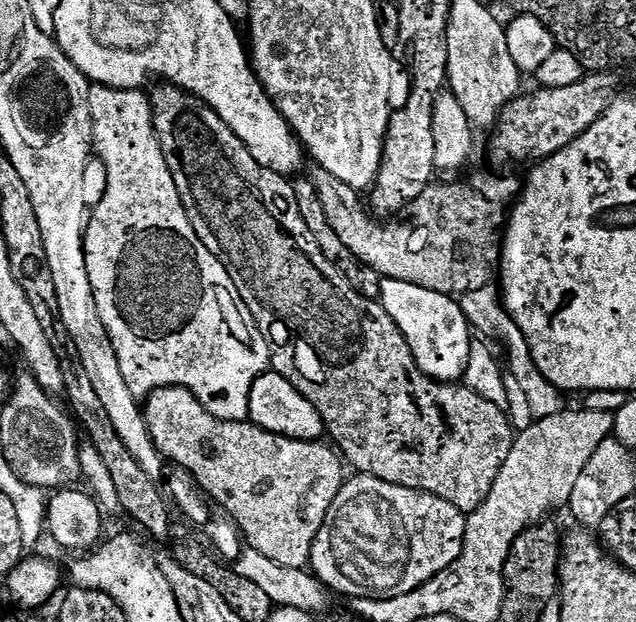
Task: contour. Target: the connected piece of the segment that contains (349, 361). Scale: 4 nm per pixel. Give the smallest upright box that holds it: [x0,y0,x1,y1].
[150,84,514,512]

